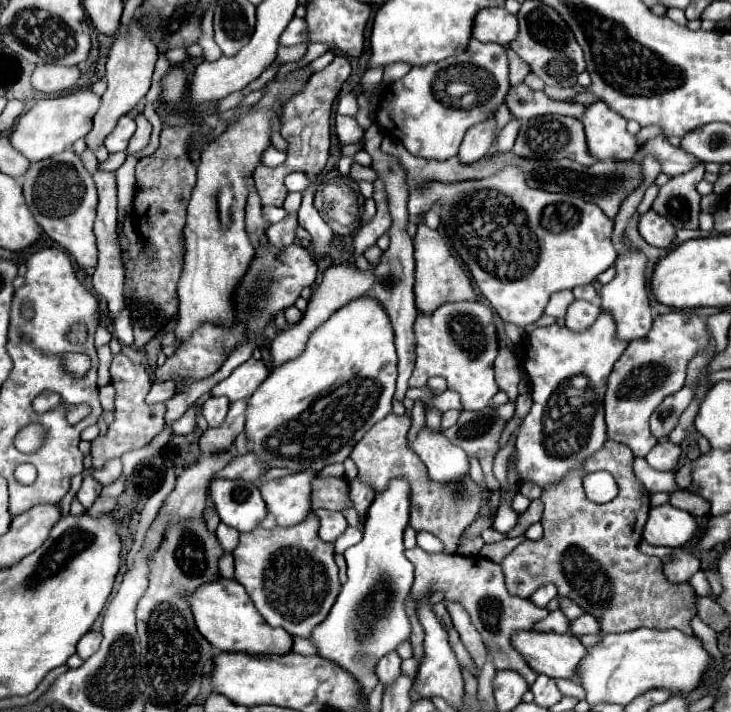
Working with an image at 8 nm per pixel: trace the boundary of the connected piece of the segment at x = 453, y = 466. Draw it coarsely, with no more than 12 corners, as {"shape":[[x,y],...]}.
{"shape":[[423,427],[407,441],[439,483],[469,473],[463,449],[441,431]]}

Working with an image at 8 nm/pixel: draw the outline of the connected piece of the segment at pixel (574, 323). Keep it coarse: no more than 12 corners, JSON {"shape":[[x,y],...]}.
{"shape":[[573,301],[565,325],[585,331],[601,309],[589,301]]}

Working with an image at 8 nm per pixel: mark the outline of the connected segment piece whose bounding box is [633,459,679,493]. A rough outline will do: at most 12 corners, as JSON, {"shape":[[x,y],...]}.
{"shape":[[645,459],[633,471],[649,493],[679,489],[673,471],[655,471]]}

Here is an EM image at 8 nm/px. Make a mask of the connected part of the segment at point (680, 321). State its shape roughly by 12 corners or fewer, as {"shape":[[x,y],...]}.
{"shape":[[689,311],[653,319],[605,393],[607,437],[645,457],[649,417],[709,343]]}

